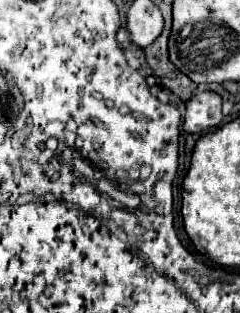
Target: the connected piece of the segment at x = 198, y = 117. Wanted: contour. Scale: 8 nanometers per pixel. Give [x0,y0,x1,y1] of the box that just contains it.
[183,91,223,133]

